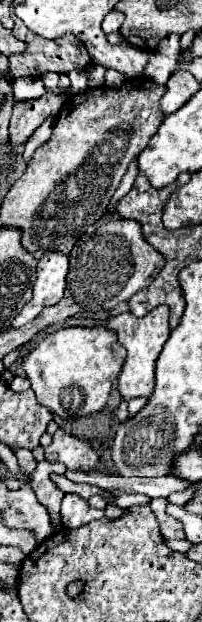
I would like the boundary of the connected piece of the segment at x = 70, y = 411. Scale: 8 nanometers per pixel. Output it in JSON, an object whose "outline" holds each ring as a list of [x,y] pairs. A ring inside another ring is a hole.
{"outline":[[[72,326],[36,340],[30,352],[22,356],[22,370],[30,380],[38,402],[52,414],[72,420],[100,412],[106,406],[124,358],[126,350],[118,344],[116,334],[106,326]]]}

